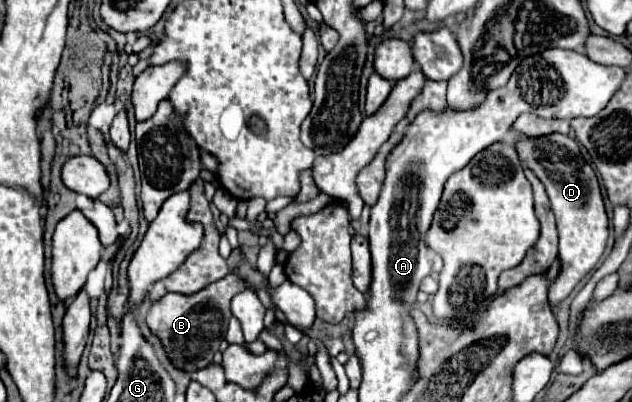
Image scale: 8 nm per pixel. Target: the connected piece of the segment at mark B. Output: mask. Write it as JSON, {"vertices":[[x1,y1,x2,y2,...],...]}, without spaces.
{"vertices":[[229,272,223,280,217,280,215,284,199,290,197,294,167,294,149,308,147,324,151,332,161,338,169,358,175,362,177,368,195,372,213,362,213,354,219,350,231,318,229,302,241,290,245,290,245,282,237,274]]}

